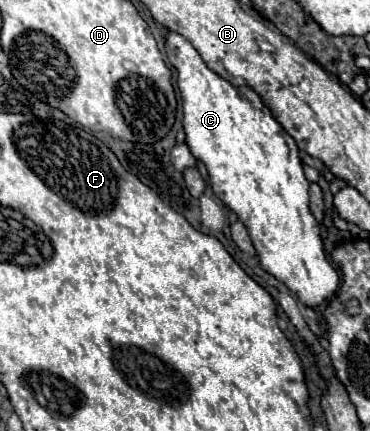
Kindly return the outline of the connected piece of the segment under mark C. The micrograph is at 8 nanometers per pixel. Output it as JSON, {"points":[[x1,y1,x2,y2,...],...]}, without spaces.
{"points":[[169,33,167,35,167,57,169,57,169,63,175,67,177,71,177,87,181,91,181,97,183,97,183,129,185,129,185,135,187,135,187,147,191,151,191,155,195,159,201,159,207,167,207,173,209,173,209,185,215,193,215,197,219,197,225,207,229,207,247,227,249,235,251,235,251,241,253,241,253,247,255,247,255,253,259,257,259,265,263,271,271,273,277,281,285,283,297,297,299,297,299,303,303,303,305,307,311,307,311,309,317,309,319,305,327,305,335,295,337,295,337,289,339,289,339,275,337,271,333,269,333,265,329,263,327,255,325,255,325,249,323,249,323,239,321,239,321,229,319,229,319,223,315,221,315,217,311,215,309,211,309,181,305,179,305,173,303,173,303,165,301,165,301,159,299,159,299,149,293,141,291,135,285,133,285,129,273,119,271,111,263,105,261,97,249,89,249,87,233,87,231,83,227,83,223,77,219,77,217,73,213,73,201,59,201,55,197,53,197,49,181,35,177,33]]}

